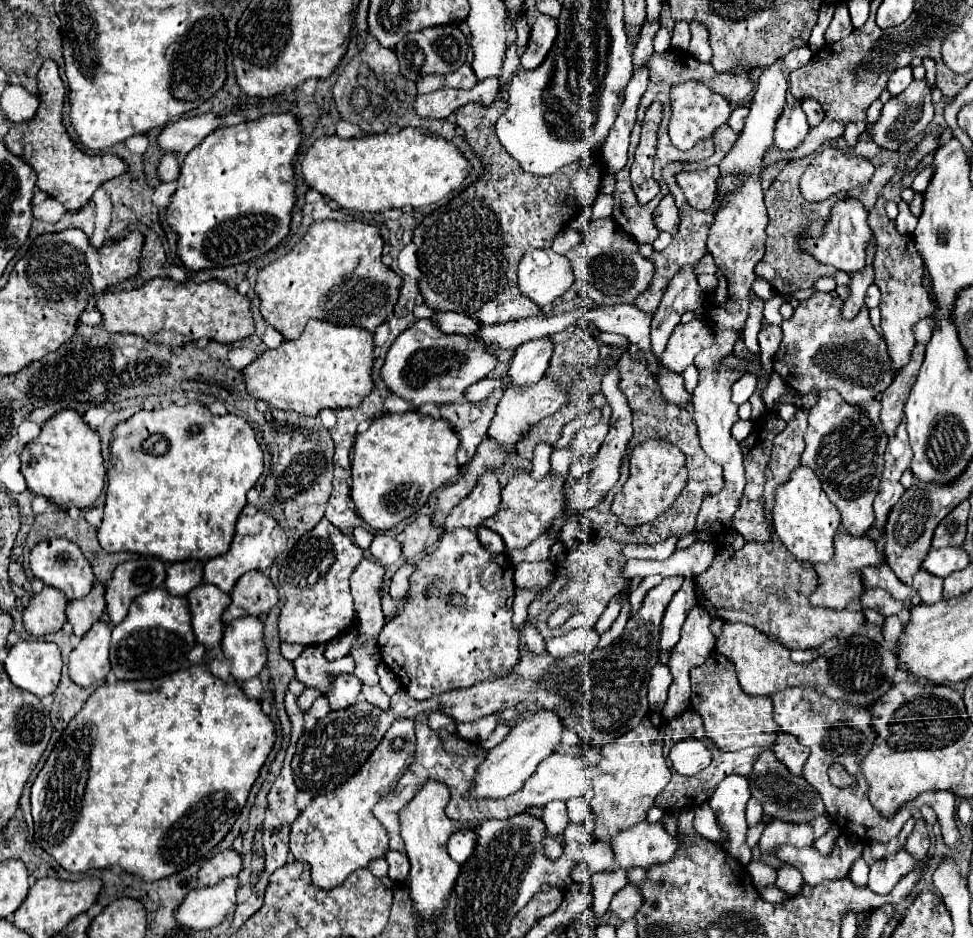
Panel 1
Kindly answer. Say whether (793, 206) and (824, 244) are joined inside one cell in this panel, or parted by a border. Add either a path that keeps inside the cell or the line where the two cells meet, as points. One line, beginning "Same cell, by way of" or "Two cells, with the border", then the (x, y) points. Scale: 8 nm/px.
Two cells, with the border (797, 242), (798, 236), (802, 232), (808, 232), (808, 234), (812, 236), (822, 235), (822, 230), (828, 218)

